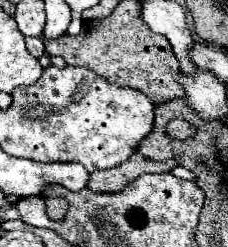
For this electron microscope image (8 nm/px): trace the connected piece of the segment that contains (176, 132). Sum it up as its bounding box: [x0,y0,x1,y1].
[166,118,196,140]

